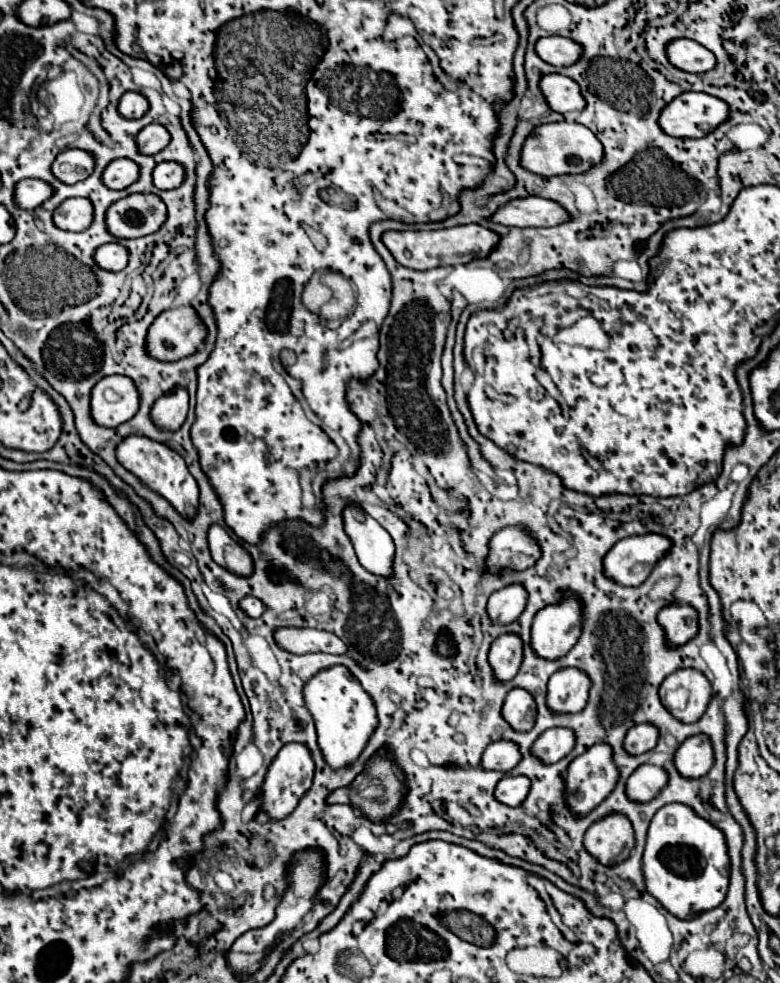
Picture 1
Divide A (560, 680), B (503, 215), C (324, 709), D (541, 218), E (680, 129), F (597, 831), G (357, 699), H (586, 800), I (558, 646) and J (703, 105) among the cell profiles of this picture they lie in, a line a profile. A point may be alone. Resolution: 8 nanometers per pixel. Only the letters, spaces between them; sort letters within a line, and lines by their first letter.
A
B D
C G
E J
F
H
I

